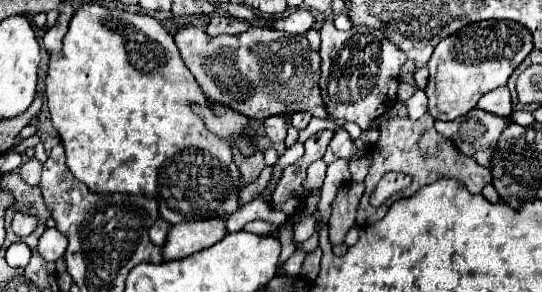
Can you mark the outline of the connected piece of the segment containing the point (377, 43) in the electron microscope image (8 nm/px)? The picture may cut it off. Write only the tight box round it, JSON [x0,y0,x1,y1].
[320,23,406,131]

